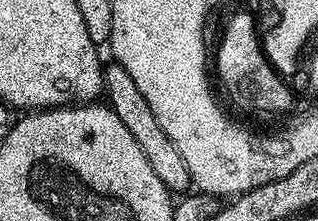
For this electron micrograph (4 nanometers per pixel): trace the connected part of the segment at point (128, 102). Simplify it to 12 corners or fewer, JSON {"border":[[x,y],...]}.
{"border":[[122,66],[102,71],[110,109],[172,192],[189,191],[188,164]]}

